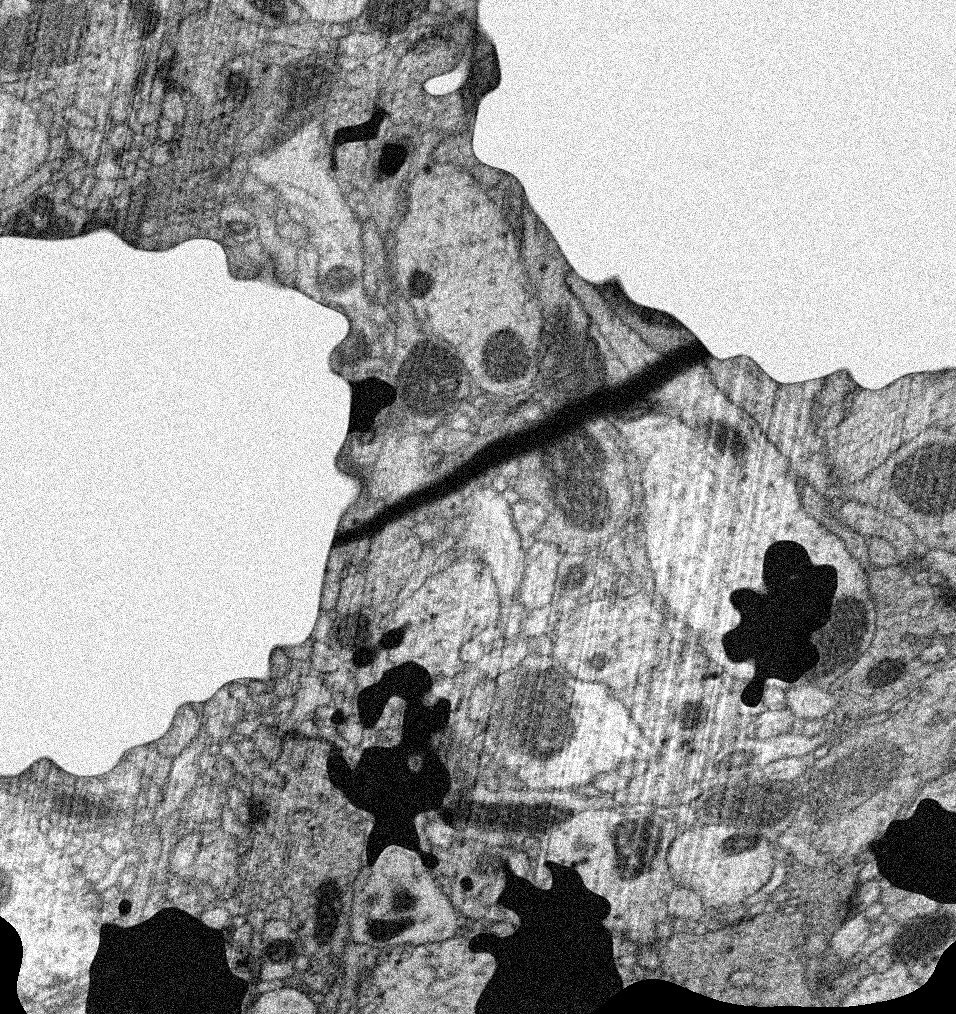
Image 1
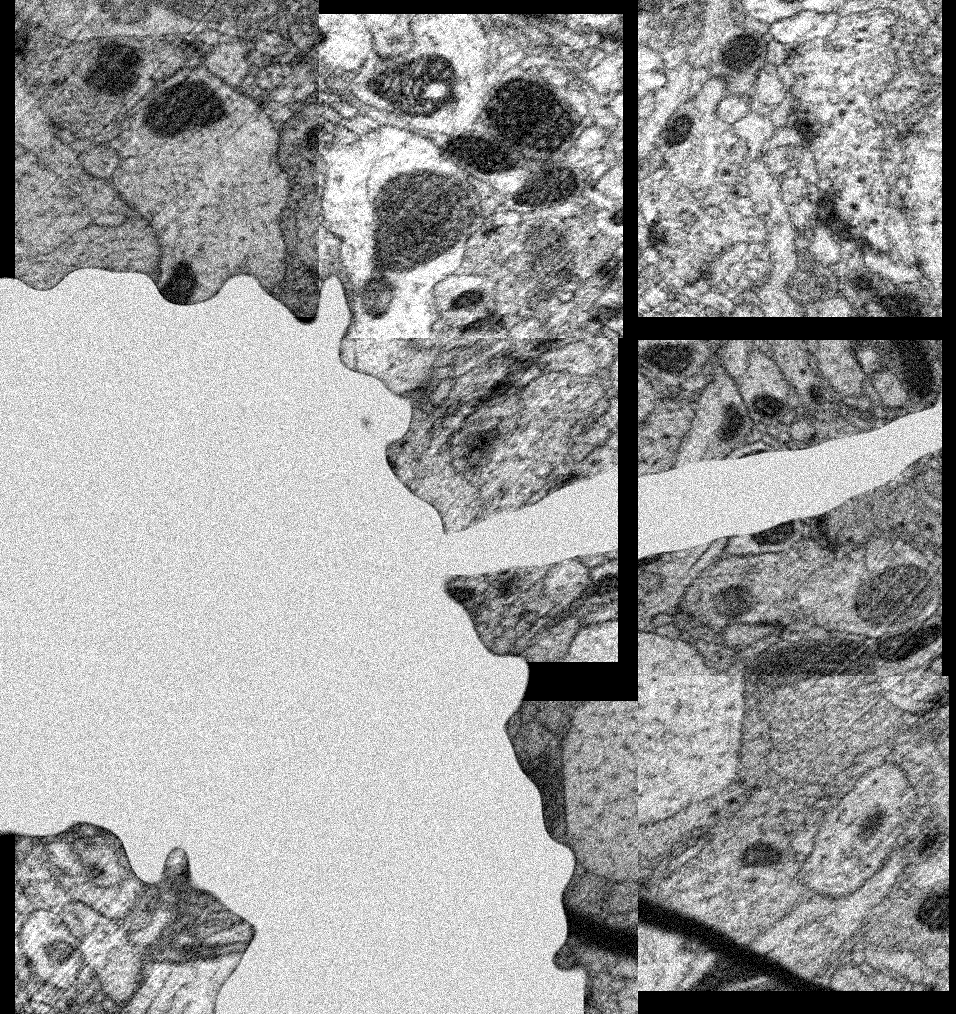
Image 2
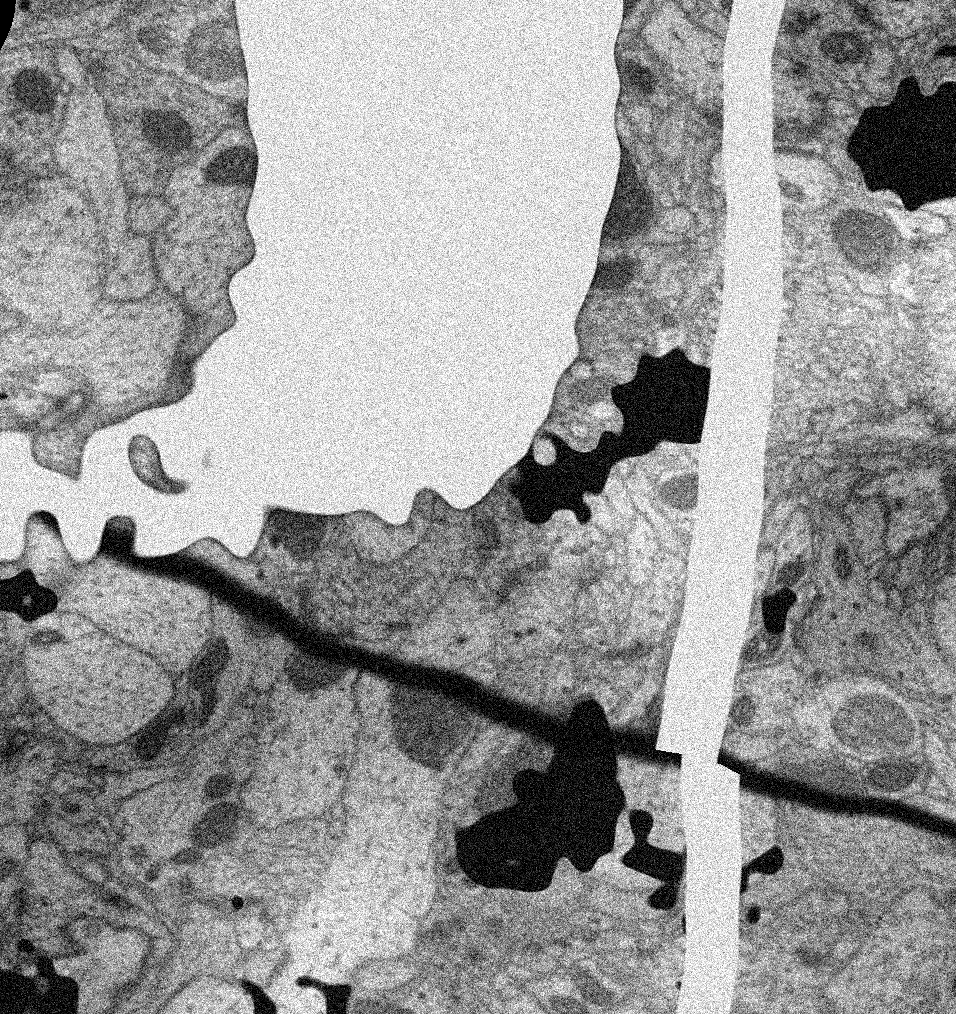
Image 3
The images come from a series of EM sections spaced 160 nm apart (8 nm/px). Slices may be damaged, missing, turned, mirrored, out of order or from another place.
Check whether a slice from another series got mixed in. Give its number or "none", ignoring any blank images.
none

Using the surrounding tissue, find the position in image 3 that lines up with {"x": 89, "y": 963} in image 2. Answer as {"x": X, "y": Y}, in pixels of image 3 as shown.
{"x": 29, "y": 874}

